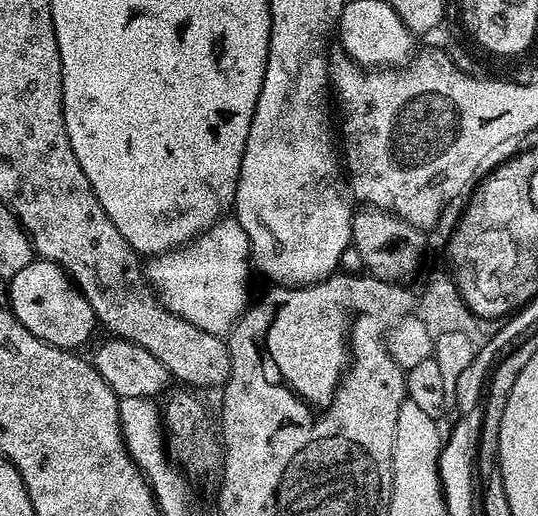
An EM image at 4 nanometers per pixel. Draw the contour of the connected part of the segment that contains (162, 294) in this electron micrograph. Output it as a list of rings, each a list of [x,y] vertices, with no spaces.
[[[225,216],[219,222],[215,222],[208,230],[204,231],[199,238],[191,241],[186,246],[181,246],[175,250],[169,250],[163,256],[152,256],[146,262],[146,277],[159,301],[167,306],[171,314],[177,314],[182,320],[190,320],[190,324],[194,324],[198,328],[202,328],[211,334],[218,334],[221,336],[227,335],[235,326],[241,314],[248,309],[250,305],[250,297],[248,298],[248,266],[250,270],[250,263],[252,262],[252,249],[250,248],[250,240],[246,236],[246,232],[242,228],[242,224],[237,222],[235,217]]]

